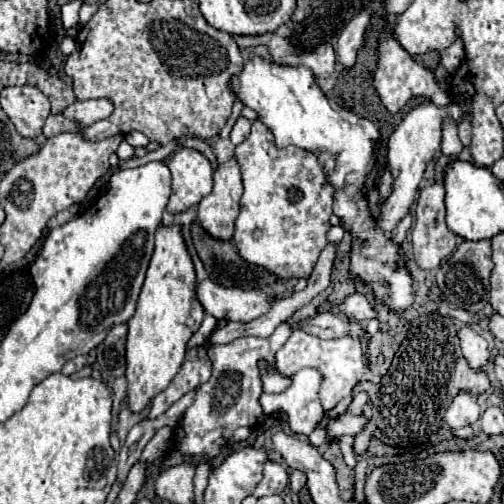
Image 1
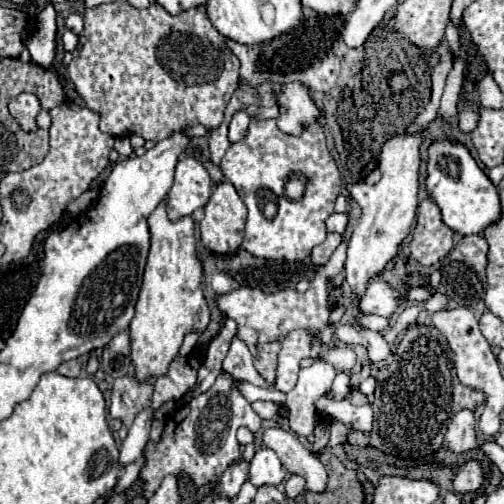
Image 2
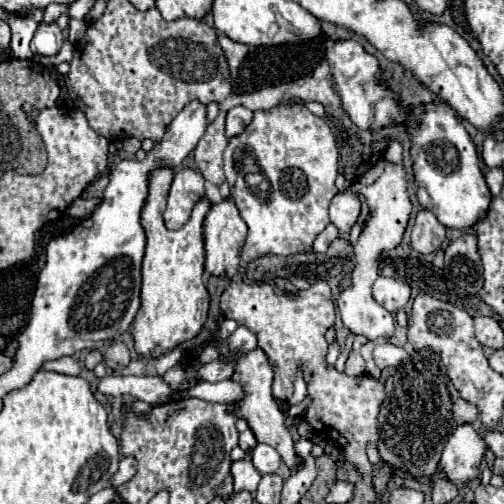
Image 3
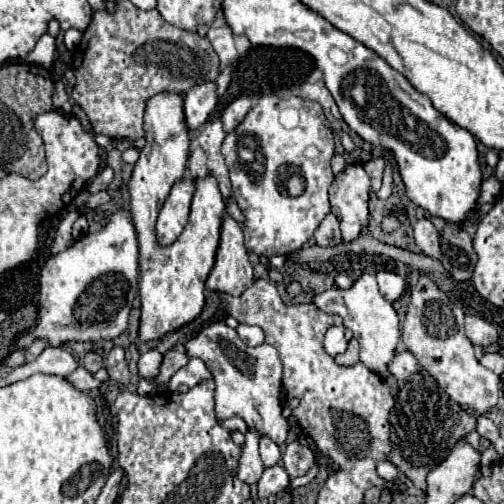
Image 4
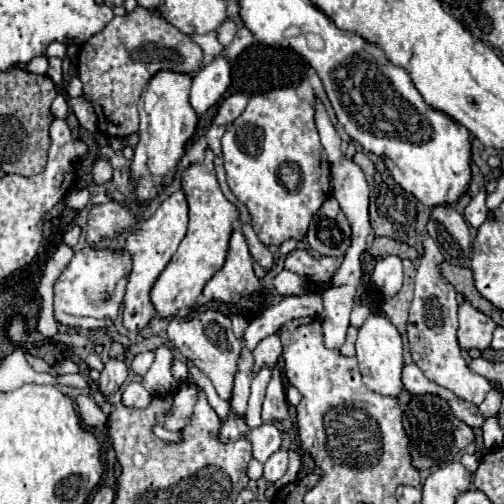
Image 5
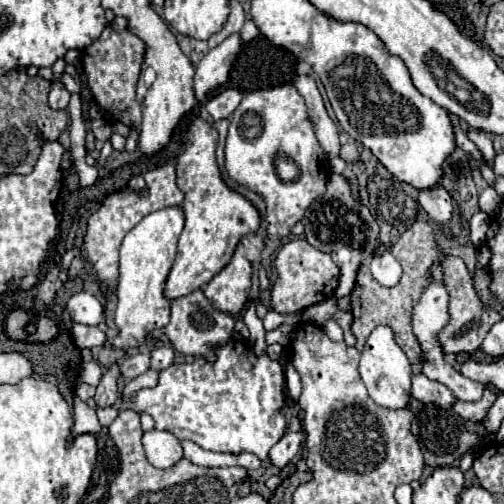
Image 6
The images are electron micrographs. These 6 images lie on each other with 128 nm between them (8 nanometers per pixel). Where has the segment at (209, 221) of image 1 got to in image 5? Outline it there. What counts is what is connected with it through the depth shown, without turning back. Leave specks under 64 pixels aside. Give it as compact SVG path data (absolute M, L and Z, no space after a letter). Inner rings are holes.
M240 230L230 236L230 246L224 266L204 286L204 296L224 304L236 304L242 296L260 288L260 280L252 268L254 260L248 252L246 238Z

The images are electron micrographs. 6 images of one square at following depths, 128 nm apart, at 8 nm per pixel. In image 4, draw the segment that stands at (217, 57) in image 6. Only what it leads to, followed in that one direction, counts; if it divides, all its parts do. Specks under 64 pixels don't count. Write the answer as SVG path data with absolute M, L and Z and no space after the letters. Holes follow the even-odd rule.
M204 82L200 86L194 86L184 96L184 124L186 124L186 128L190 132L200 128L210 118L216 104L218 104L218 98L216 98L214 82Z

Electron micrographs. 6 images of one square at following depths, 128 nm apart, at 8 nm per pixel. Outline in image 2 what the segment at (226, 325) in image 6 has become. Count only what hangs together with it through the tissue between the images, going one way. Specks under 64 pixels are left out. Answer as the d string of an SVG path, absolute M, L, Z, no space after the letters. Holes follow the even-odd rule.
M276 426L276 428L266 428L262 434L262 440L270 450L274 450L278 454L278 458L282 460L282 466L288 472L298 474L306 480L308 492L326 492L328 472L326 472L324 464L320 462L320 458L316 454L312 454L298 440L296 434L286 432Z

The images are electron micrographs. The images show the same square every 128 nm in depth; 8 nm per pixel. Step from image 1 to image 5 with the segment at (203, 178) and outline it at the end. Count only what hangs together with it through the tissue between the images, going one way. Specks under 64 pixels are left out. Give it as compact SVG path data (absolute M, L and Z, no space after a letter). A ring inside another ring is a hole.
M182 190L174 192L170 198L166 198L158 210L142 224L140 232L132 234L126 240L126 250L132 254L132 272L130 272L130 280L126 286L126 296L124 296L124 312L122 312L122 322L128 330L140 330L144 328L150 318L156 314L154 306L150 302L150 288L154 284L154 280L158 278L158 274L166 268L166 264L170 262L172 254L176 252L180 240L184 238L188 228L188 202Z

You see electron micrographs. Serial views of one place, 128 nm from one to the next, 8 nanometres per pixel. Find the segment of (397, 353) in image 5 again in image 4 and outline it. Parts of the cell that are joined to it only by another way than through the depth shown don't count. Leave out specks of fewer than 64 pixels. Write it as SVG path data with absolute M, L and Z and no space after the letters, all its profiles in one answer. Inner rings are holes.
M362 274L352 288L348 290L332 288L322 292L320 296L314 296L312 300L320 310L338 314L344 320L344 326L350 328L354 332L354 338L360 342L360 362L384 378L388 374L386 364L392 360L396 352L396 344L400 340L400 326L392 304L380 296L376 278L372 274ZM238 326L236 328L238 336L248 344L248 346L258 346L264 342L264 336L262 336L262 328L260 326Z

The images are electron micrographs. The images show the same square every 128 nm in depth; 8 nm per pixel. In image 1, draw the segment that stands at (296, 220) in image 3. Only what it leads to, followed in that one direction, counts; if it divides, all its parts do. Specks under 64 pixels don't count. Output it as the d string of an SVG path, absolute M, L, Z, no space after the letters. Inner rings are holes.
M256 120L252 124L252 134L236 146L236 160L242 170L244 194L240 200L240 214L236 218L236 228L232 242L236 244L240 256L250 264L262 266L266 272L276 276L278 280L286 278L308 278L312 268L316 266L318 254L328 244L326 234L330 230L332 216L332 192L334 188L326 184L326 178L320 170L320 162L314 154L300 150L296 146L276 148L270 130Z

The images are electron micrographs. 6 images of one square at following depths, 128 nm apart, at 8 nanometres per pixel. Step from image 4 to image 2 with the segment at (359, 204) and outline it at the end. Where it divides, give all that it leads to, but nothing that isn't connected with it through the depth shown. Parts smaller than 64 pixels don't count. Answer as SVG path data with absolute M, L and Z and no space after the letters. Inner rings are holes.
M332 214L328 220L326 220L326 228L328 232L336 232L336 234L344 234L346 226L348 226L348 214Z

